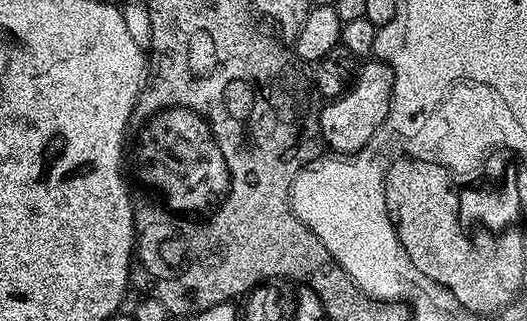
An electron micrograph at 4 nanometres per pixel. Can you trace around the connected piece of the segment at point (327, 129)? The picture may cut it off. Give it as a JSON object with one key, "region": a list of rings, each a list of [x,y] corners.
{"region":[[[378,58],[356,69],[353,89],[342,94],[338,100],[327,103],[321,109],[321,139],[334,148],[337,154],[357,154],[364,149],[373,125],[389,118],[389,107],[393,101],[393,70],[388,63]]]}

